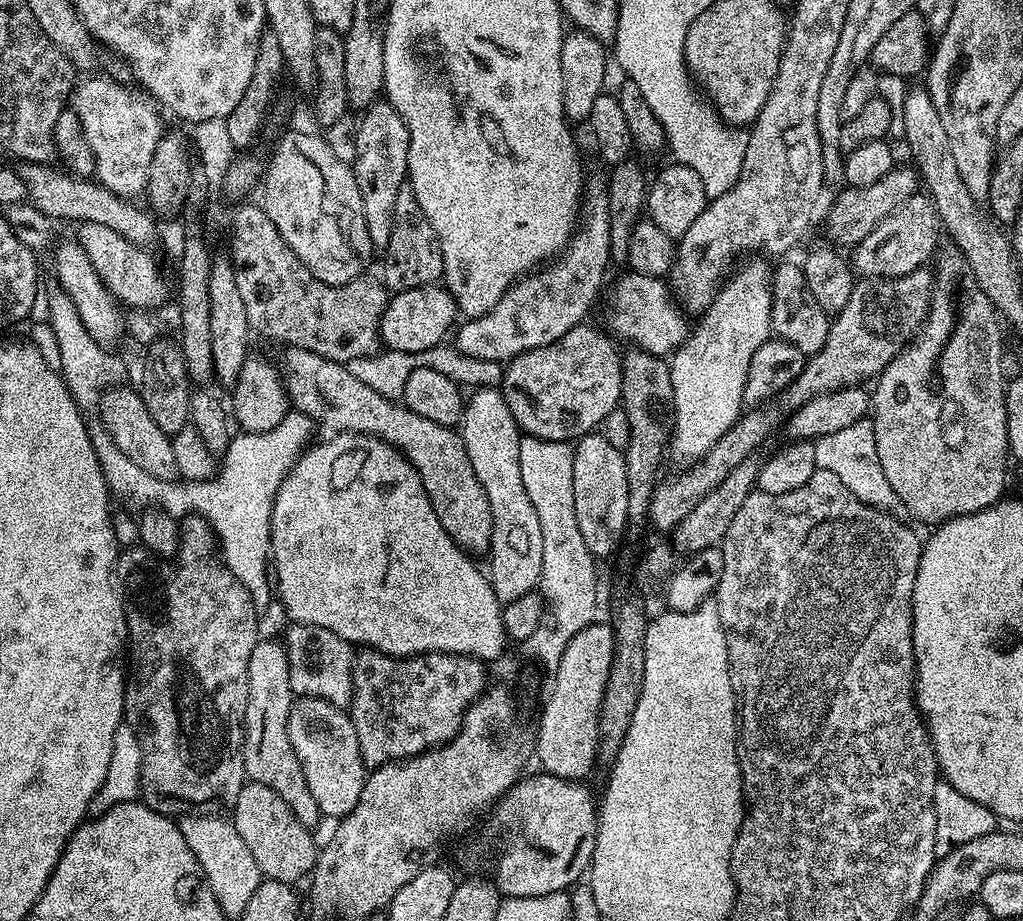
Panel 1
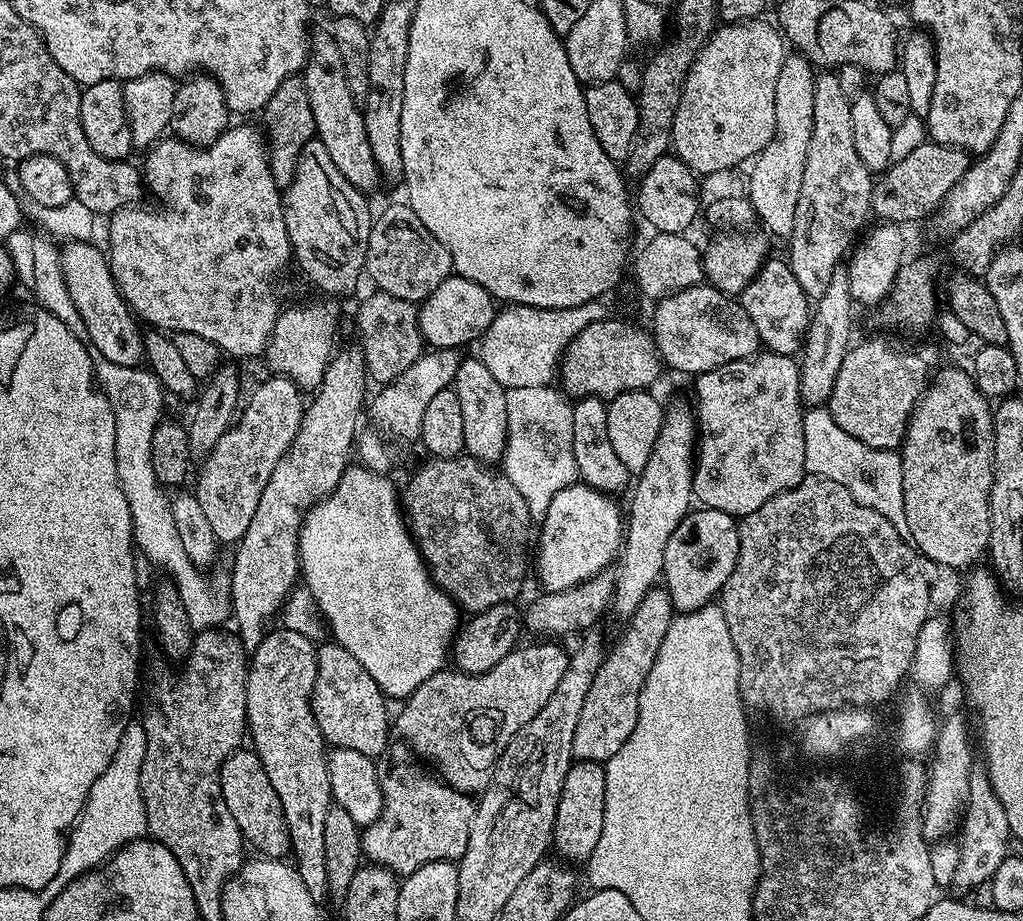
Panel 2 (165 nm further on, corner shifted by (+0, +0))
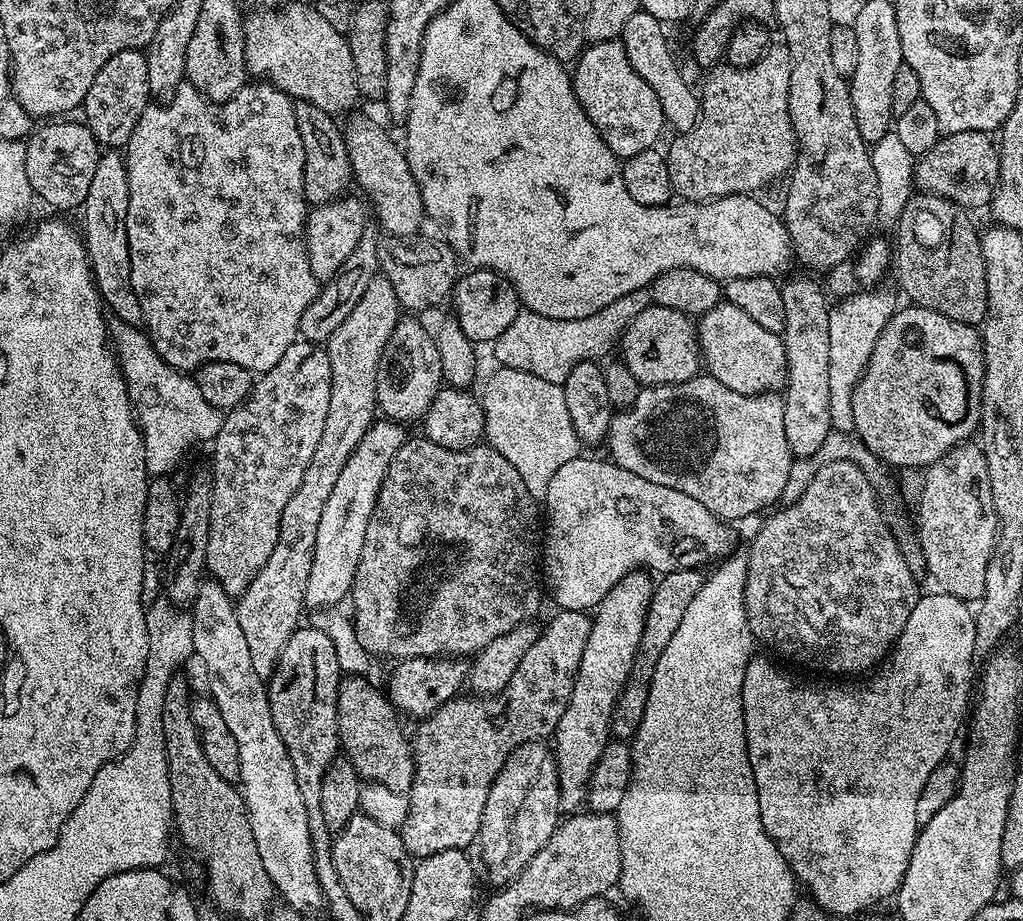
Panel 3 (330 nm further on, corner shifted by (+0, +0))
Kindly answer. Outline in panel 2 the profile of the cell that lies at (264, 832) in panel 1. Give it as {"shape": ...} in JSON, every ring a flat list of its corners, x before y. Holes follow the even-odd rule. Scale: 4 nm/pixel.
{"shape":[[237,750,231,752,220,767,220,785,222,798,226,798,226,806,230,814,234,814,234,822,238,822,238,830,245,841,257,848,264,858,284,858,289,855,292,843,286,826,286,818,282,814,282,802,278,794,274,794,274,786,270,786,270,778,266,778,266,770,257,758,255,751]]}

